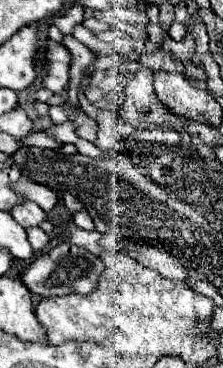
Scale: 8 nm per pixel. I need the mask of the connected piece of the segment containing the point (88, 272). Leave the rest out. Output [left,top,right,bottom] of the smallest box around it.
[21,242,103,300]

